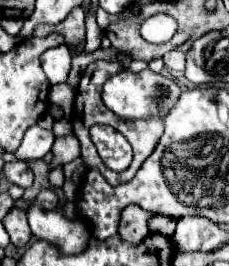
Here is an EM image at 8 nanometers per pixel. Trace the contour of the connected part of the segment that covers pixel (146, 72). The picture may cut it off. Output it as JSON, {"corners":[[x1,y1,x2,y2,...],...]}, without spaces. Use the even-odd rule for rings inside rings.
{"corners":[[121,69,119,73,111,75,105,81,101,99,105,107,111,109,115,115,123,119,141,119,141,117,151,117,151,115,165,117,165,113,171,109,171,105,175,105,179,95,181,95,179,85,169,77,153,73,151,69,143,69,139,73,133,73,131,69]]}

